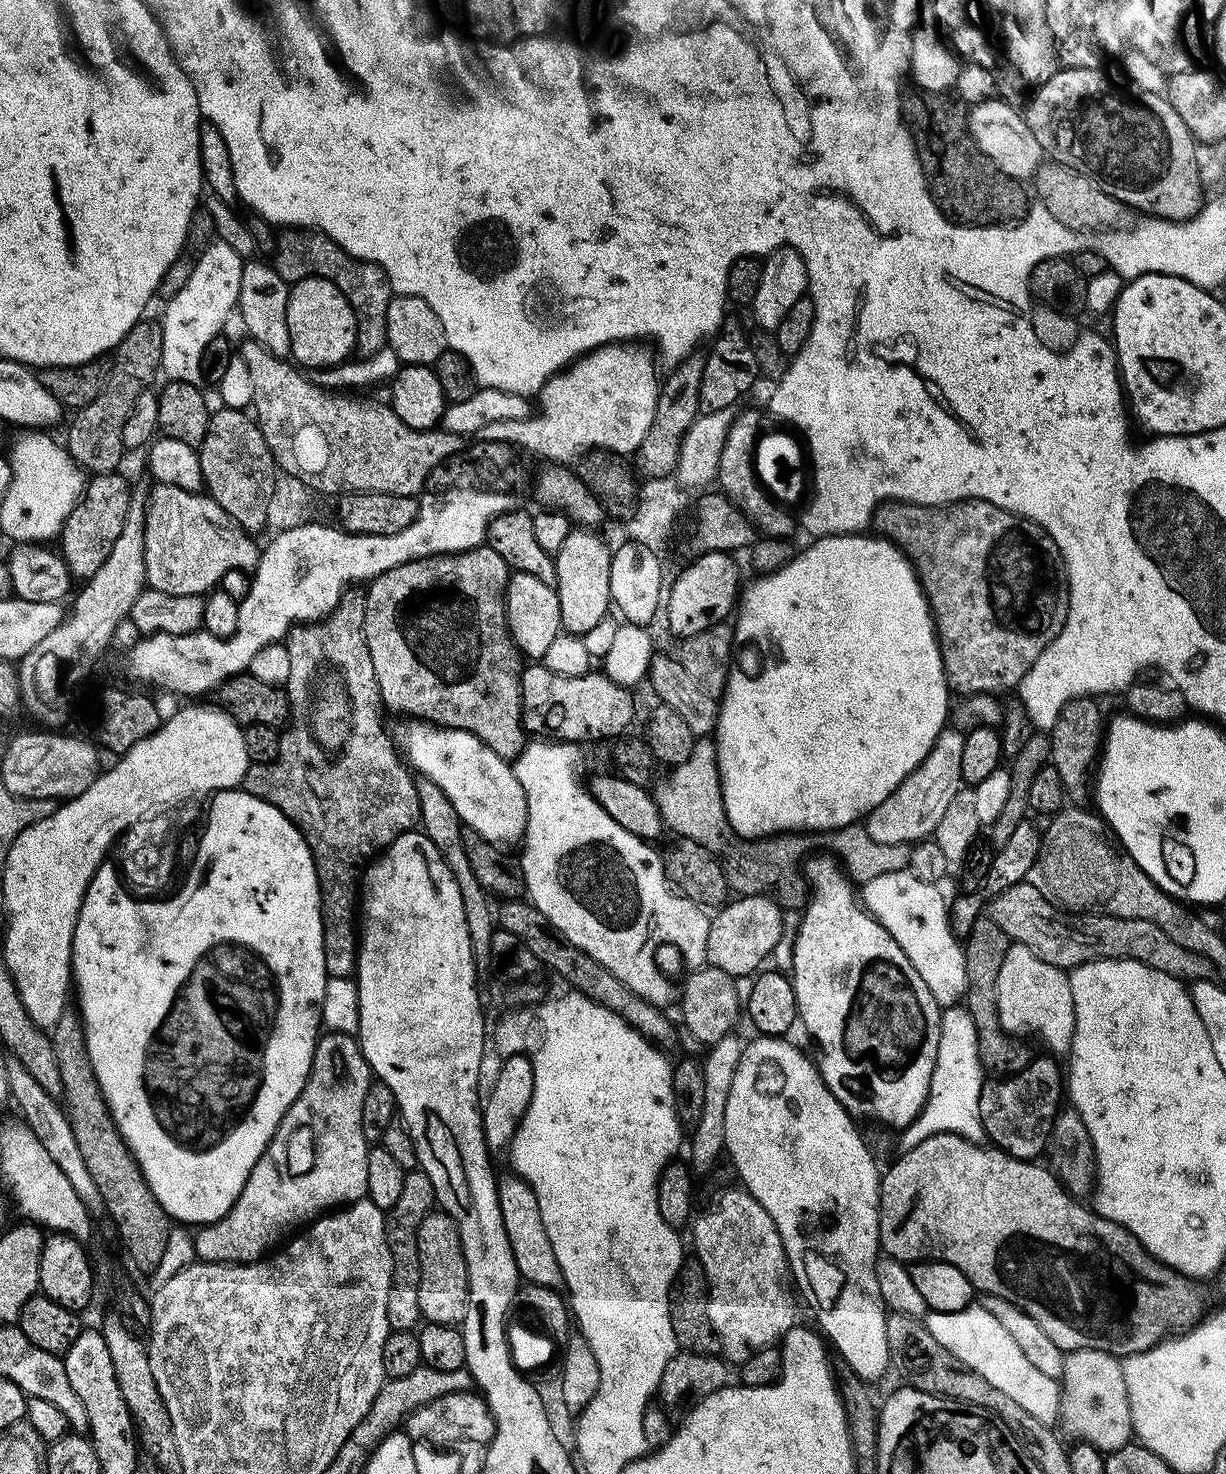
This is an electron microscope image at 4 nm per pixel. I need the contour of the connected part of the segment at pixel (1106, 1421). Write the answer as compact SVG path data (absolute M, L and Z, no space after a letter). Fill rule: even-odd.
M1078 1349L1064 1354L1058 1424L1064 1427L1063 1435L1069 1441L1093 1444L1105 1454L1133 1439L1128 1379L1124 1376L1123 1363L1117 1357L1098 1349Z

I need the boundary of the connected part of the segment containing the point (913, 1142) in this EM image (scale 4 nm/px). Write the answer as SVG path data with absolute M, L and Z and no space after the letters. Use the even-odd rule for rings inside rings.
M957 1006L945 1008L940 1014L940 1037L938 1038L938 1058L934 1066L934 1074L930 1082L928 1100L924 1103L923 1110L920 1111L914 1123L899 1133L900 1152L909 1152L918 1146L920 1140L925 1140L935 1132L953 1132L967 1140L979 1141L982 1136L980 1126L980 1115L978 1114L978 1098L980 1097L980 1085L982 1083L982 1065L978 1054L978 1034L974 1030L974 1022L970 1018L967 1007Z

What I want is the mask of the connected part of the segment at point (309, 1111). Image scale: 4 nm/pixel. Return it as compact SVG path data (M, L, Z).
M325 1031L317 1039L304 1088L286 1110L254 1170L250 1170L246 1186L242 1186L242 1194L238 1194L234 1206L230 1206L225 1216L213 1224L195 1229L197 1261L206 1264L251 1264L321 1214L367 1197L366 1158L370 1141L362 1134L362 1102L366 1102L366 1090L373 1082L372 1068L366 1062L355 1035Z

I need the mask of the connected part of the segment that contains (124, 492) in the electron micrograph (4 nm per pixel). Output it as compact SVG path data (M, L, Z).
M119 471L93 475L85 483L83 495L65 520L64 528L58 537L58 552L64 557L64 565L73 577L87 578L94 575L106 562L110 546L114 546L118 534L122 534L122 522L126 522L126 510L130 506L132 488L120 475Z

